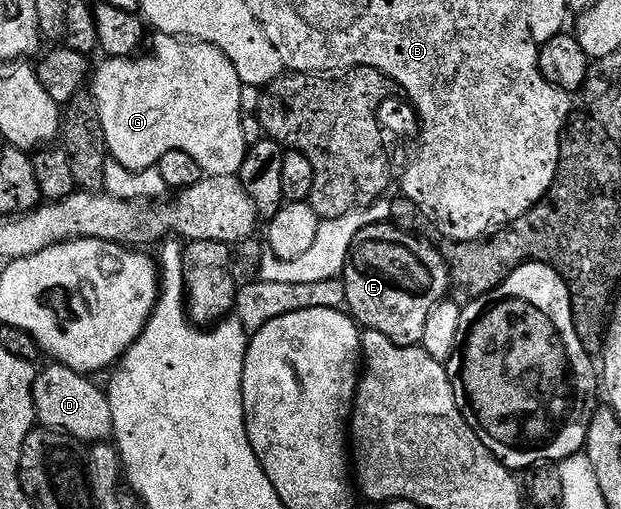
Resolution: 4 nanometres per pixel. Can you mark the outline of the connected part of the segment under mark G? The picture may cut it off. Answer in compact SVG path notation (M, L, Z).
M161 33L155 34L153 39L154 48L150 52L147 50L145 53L129 59L103 58L101 60L103 63L99 67L97 64L96 70L93 72L92 84L94 83L94 87L92 86L92 94L100 113L100 125L104 129L106 150L109 158L115 163L124 165L124 169L128 169L129 171L149 171L157 168L160 157L164 157L164 153L179 151L180 153L190 154L196 160L196 165L200 165L203 176L237 175L238 170L244 165L244 157L246 156L248 146L241 129L241 119L244 114L241 109L240 95L243 84L232 65L232 61L228 61L228 57L223 51L207 43L191 41L177 35L163 35Z

